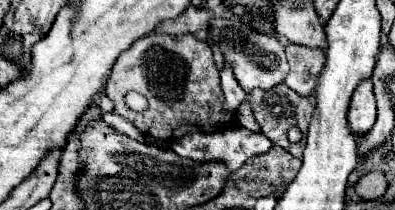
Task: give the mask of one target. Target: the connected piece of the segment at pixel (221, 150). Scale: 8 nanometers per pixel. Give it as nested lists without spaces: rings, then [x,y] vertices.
[[[227,128],[215,134],[189,134],[183,136],[181,140],[173,142],[173,152],[183,156],[183,158],[191,158],[195,162],[221,162],[223,166],[227,166],[229,172],[239,170],[249,158],[265,154],[273,144],[267,140],[267,136],[263,132],[251,132],[247,128]]]

